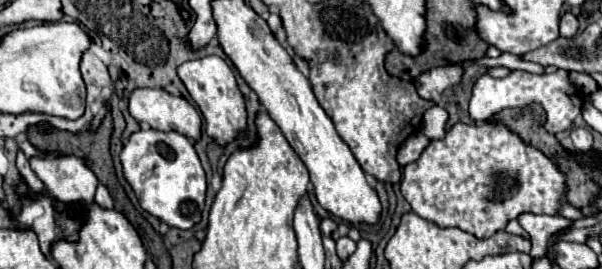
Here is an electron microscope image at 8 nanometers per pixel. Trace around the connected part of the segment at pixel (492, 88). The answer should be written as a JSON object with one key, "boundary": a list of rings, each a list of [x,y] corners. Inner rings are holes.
{"boundary":[[[513,70],[505,78],[491,78],[489,74],[483,74],[477,78],[473,86],[473,96],[469,102],[469,114],[473,120],[483,122],[491,114],[503,110],[503,108],[515,108],[515,106],[527,106],[533,100],[545,100],[545,110],[547,110],[547,120],[545,120],[545,130],[551,134],[565,132],[573,126],[573,120],[581,114],[583,106],[583,96],[575,88],[575,84],[569,80],[567,70],[557,70],[553,74],[531,74],[531,72],[521,72]]]}

